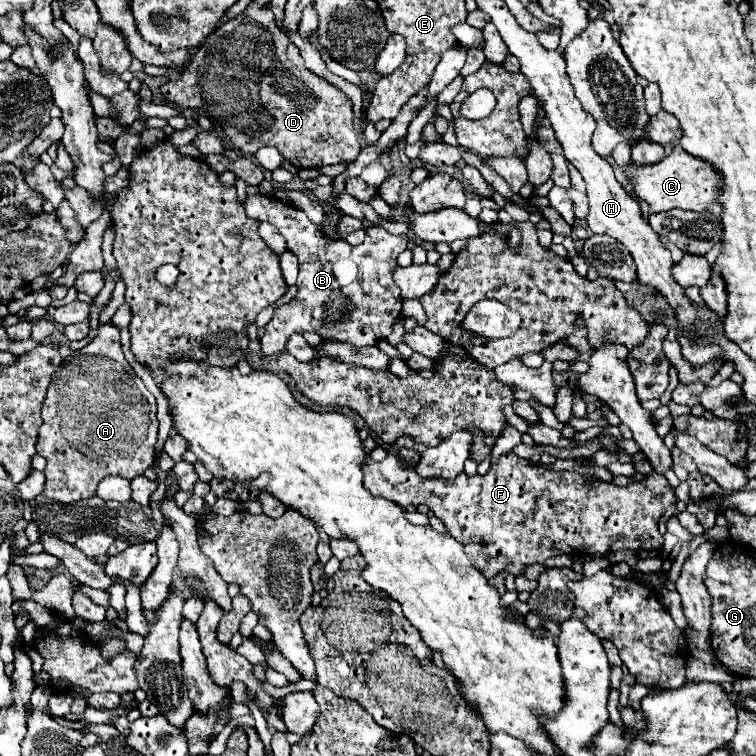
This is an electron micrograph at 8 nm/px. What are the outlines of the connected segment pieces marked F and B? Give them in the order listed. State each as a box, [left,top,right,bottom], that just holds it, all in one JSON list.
[[362,452,678,578],[244,196,408,354]]

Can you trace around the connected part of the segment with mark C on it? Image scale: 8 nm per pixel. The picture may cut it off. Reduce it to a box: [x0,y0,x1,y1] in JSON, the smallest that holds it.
[624,146,716,212]

